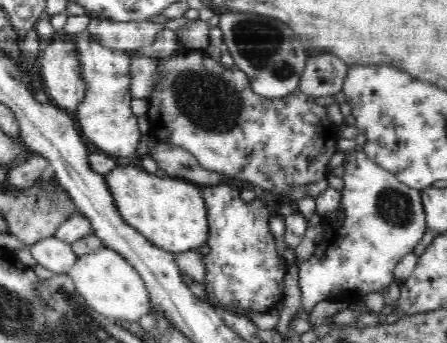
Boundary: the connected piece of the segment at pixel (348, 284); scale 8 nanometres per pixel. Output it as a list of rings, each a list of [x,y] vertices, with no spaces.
[[[365,151],[351,152],[344,160],[342,176],[341,210],[345,215],[343,222],[337,224],[336,212],[322,216],[324,233],[320,244],[315,247],[311,257],[299,264],[298,282],[300,285],[302,308],[306,312],[321,300],[334,299],[348,303],[359,302],[371,293],[381,293],[394,280],[393,269],[403,256],[412,252],[421,242],[426,228],[426,215],[419,189],[411,188],[399,181],[397,175],[373,162]]]

